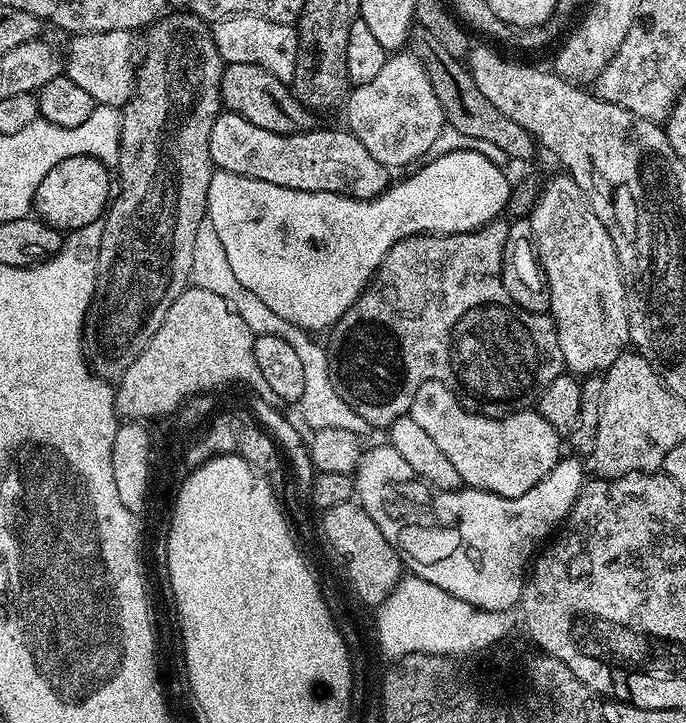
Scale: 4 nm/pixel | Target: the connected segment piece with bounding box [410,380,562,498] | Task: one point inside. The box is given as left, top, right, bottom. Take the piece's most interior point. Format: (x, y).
(509, 455)

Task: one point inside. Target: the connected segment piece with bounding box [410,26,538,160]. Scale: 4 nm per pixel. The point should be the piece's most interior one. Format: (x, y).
(468, 111)

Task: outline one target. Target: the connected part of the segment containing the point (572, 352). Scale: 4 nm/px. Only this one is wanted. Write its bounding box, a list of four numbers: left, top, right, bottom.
[530,174,629,377]

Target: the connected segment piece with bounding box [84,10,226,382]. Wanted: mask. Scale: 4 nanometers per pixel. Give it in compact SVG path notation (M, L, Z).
M173 10L167 16L161 16L147 29L148 45L143 45L142 59L136 69L136 91L122 109L122 123L120 125L120 194L109 203L106 215L103 217L105 230L102 233L100 252L100 268L97 278L96 293L92 296L92 304L88 308L88 316L84 322L84 347L90 368L99 379L109 382L119 381L126 370L142 354L142 350L154 338L158 326L162 326L162 318L166 318L166 310L174 306L174 302L189 287L192 278L192 263L194 262L194 238L198 234L198 226L206 219L208 211L208 191L210 190L210 178L214 171L214 165L210 158L210 130L214 126L216 117L222 111L220 102L220 83L226 67L224 60L218 54L218 46L212 37L212 28L209 21L193 12Z

